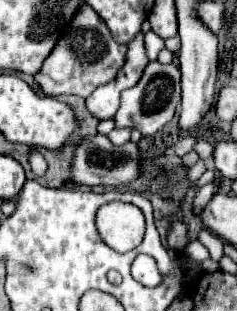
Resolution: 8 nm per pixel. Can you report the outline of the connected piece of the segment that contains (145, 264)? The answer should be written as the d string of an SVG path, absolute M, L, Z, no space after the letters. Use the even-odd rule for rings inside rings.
M146 254L138 255L132 263L131 274L134 279L148 287L160 284L160 273L152 257Z

